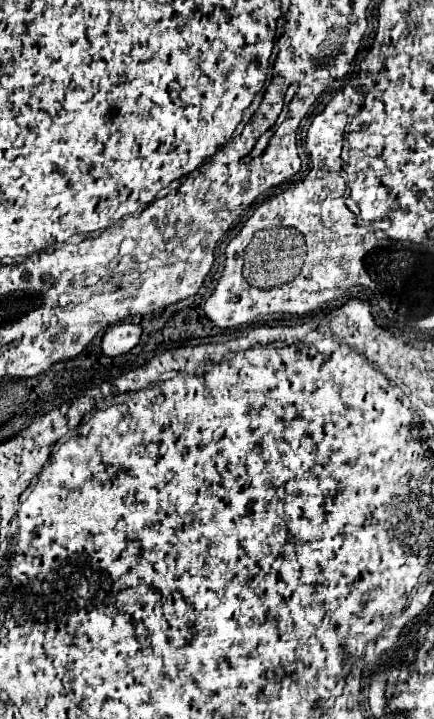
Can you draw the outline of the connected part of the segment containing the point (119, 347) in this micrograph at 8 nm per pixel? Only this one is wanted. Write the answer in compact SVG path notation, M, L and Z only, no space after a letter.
M132 323L112 325L102 337L102 353L108 357L124 355L140 341L140 335L142 335L142 329L138 325L132 325Z

